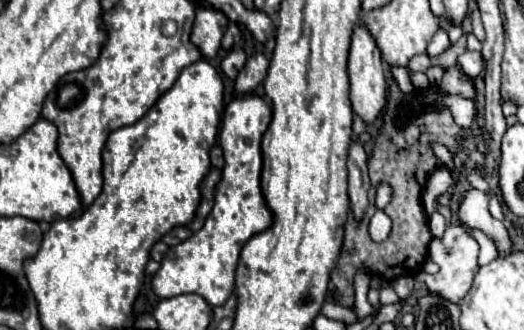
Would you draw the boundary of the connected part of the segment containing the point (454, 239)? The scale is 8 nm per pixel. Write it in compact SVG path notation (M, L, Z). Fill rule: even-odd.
M451 224L447 226L445 230L445 236L441 240L431 240L429 244L429 254L431 254L431 260L435 264L439 264L439 270L437 274L421 274L421 278L425 280L427 288L429 288L429 294L433 296L439 296L447 302L453 302L453 304L459 304L459 300L469 292L471 288L471 282L479 270L479 264L477 264L477 256L479 256L479 244L467 234L467 228L463 228L461 224Z

